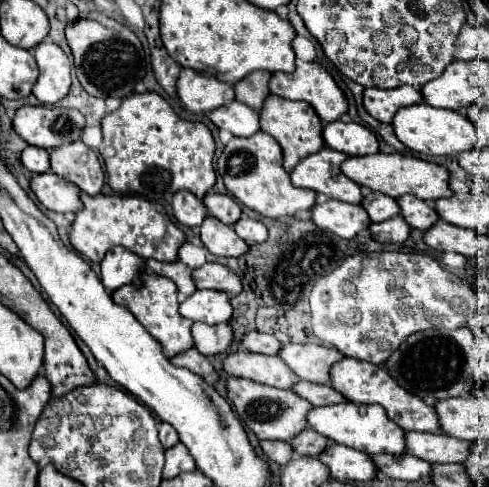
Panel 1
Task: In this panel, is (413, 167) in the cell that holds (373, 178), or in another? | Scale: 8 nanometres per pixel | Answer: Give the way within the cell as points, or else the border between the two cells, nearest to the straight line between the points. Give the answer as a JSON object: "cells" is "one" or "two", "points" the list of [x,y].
{"cells":"one","points":[[388,180]]}

